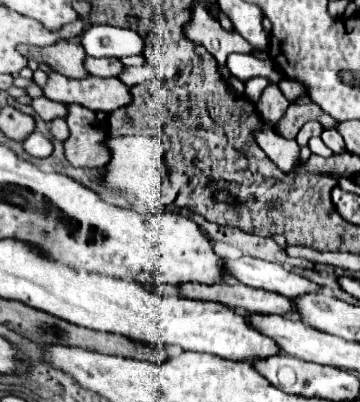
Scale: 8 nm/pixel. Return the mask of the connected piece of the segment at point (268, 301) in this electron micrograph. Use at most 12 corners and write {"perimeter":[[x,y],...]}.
{"perimeter":[[182,284],[190,300],[220,302],[246,314],[292,314],[276,292],[244,284]]}

